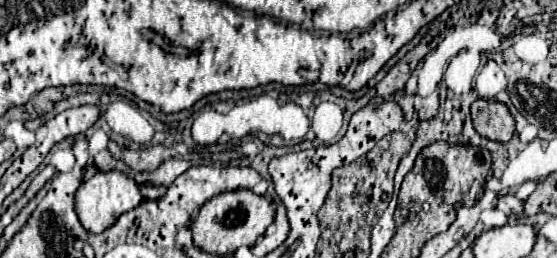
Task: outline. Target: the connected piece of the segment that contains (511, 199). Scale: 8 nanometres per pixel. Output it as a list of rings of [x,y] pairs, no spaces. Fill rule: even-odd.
[[[502,195],[498,199],[498,209],[502,213],[506,213],[508,217],[518,217],[524,211],[524,203],[520,199],[516,199],[514,195]]]

